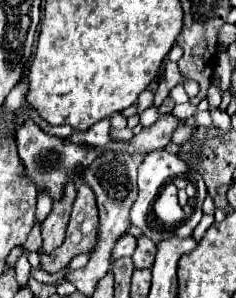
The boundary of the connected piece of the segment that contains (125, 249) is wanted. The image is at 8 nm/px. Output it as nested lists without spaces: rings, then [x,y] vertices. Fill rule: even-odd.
[[[124,234],[118,242],[116,242],[116,246],[114,246],[114,250],[112,250],[112,260],[118,260],[118,258],[124,258],[124,256],[132,256],[134,254],[134,250],[136,250],[136,238],[132,236],[132,234]]]

